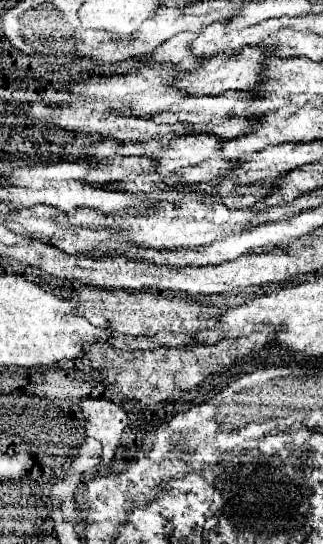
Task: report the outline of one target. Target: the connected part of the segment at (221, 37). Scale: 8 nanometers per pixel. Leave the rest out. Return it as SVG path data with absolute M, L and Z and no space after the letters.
M288 17L286 19L266 19L262 23L250 25L250 27L236 27L230 23L214 23L206 27L200 37L192 43L194 57L214 57L218 53L228 53L230 49L242 49L242 45L258 45L262 43L270 33L290 27Z

